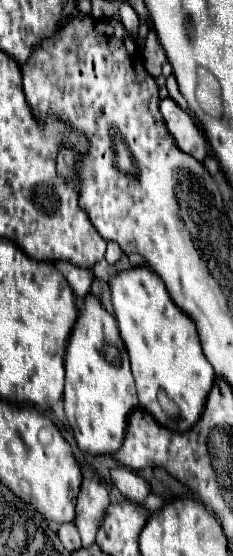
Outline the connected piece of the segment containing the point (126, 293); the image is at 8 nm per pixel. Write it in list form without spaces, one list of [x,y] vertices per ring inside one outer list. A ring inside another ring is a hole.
[[[147,266],[129,268],[109,282],[115,318],[121,330],[121,338],[129,352],[131,370],[137,382],[139,402],[159,424],[173,430],[189,430],[201,416],[211,384],[215,382],[215,372],[209,360],[203,356],[201,340],[197,336],[195,324],[191,318],[175,308],[167,290],[163,288],[163,280]],[[165,392],[179,406],[179,418],[167,416],[157,400],[157,394]]]

